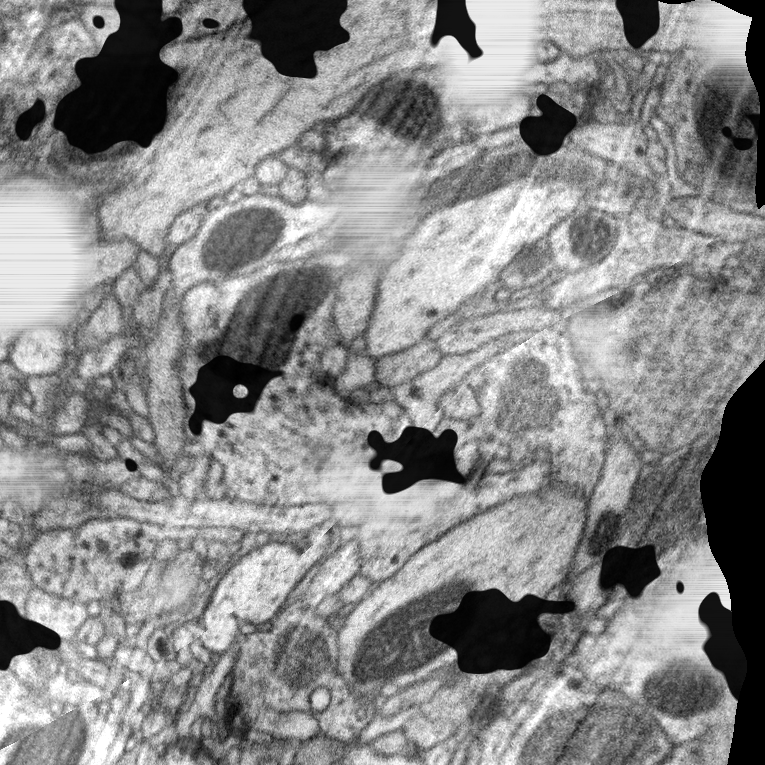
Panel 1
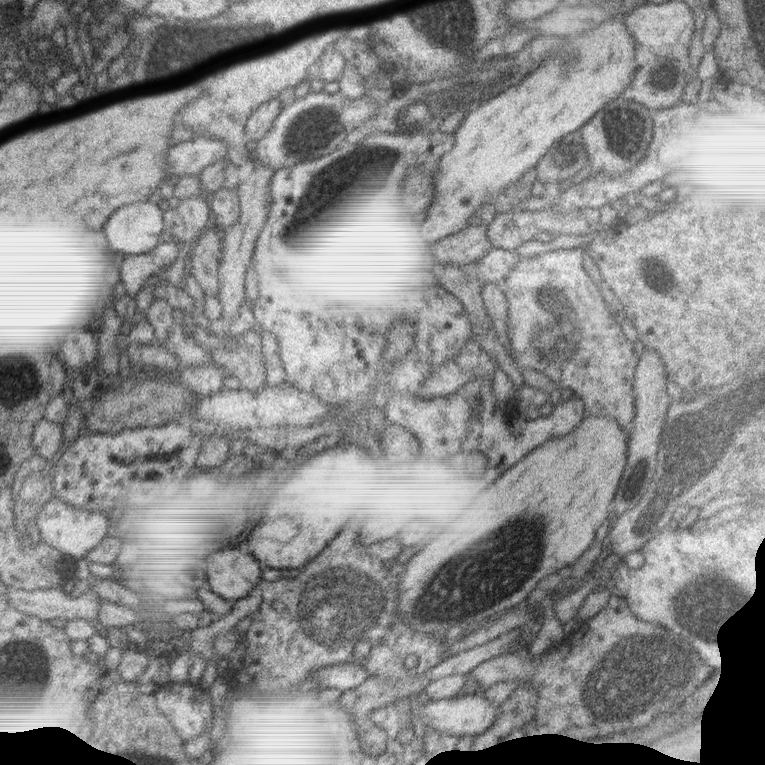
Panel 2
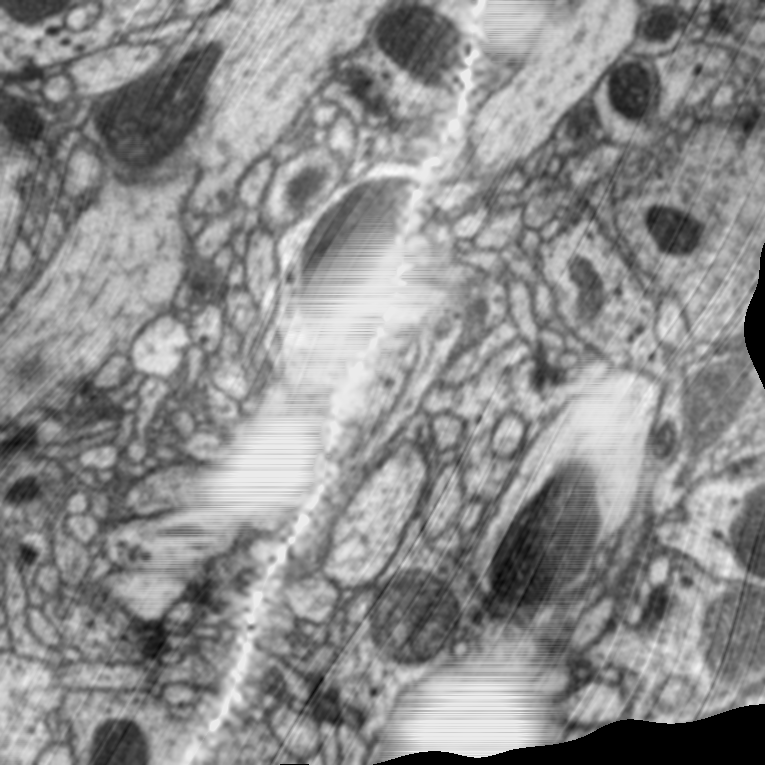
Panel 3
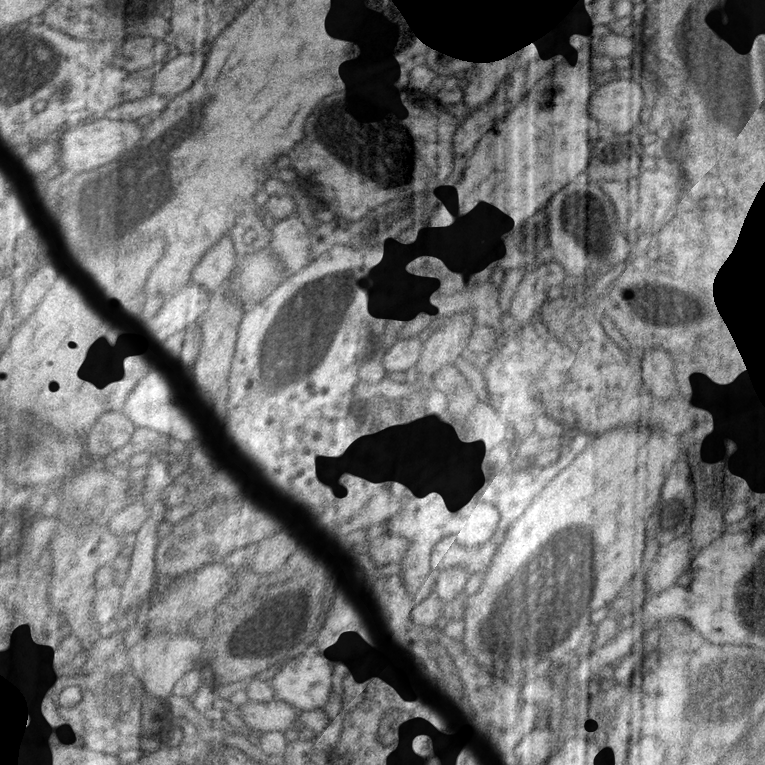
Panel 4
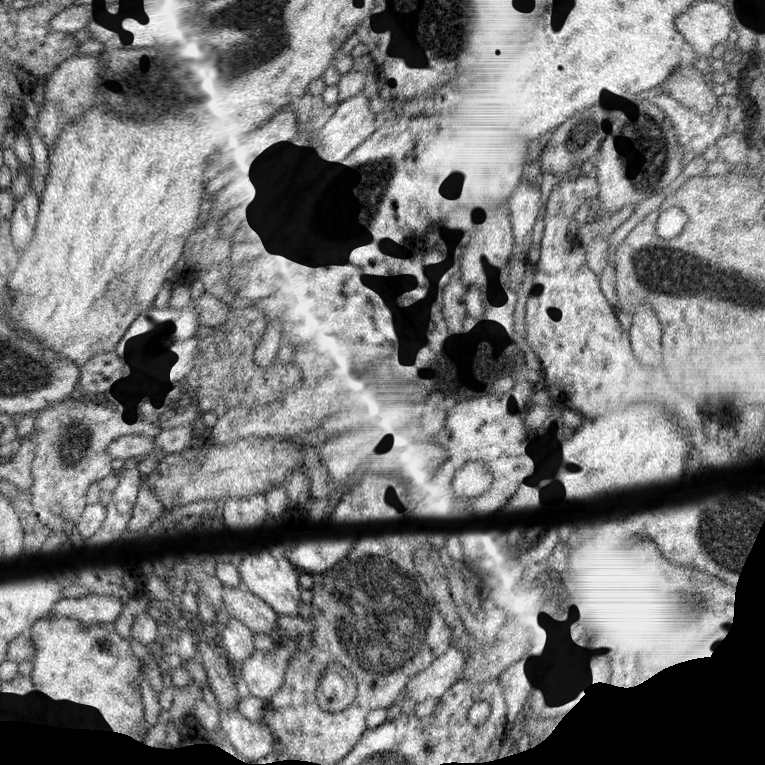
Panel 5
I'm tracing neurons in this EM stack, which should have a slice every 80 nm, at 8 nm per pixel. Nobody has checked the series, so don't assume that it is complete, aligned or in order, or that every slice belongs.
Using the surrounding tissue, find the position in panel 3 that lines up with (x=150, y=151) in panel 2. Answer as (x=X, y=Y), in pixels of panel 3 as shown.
(x=161, y=261)

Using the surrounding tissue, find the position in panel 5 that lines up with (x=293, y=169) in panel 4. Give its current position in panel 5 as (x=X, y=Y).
(x=364, y=44)

